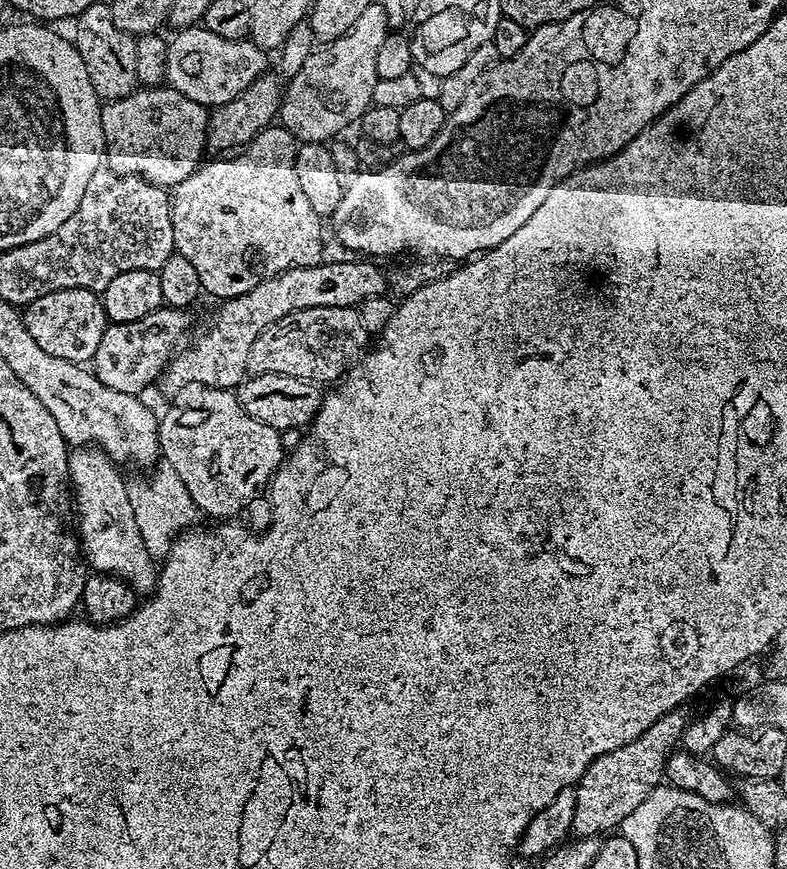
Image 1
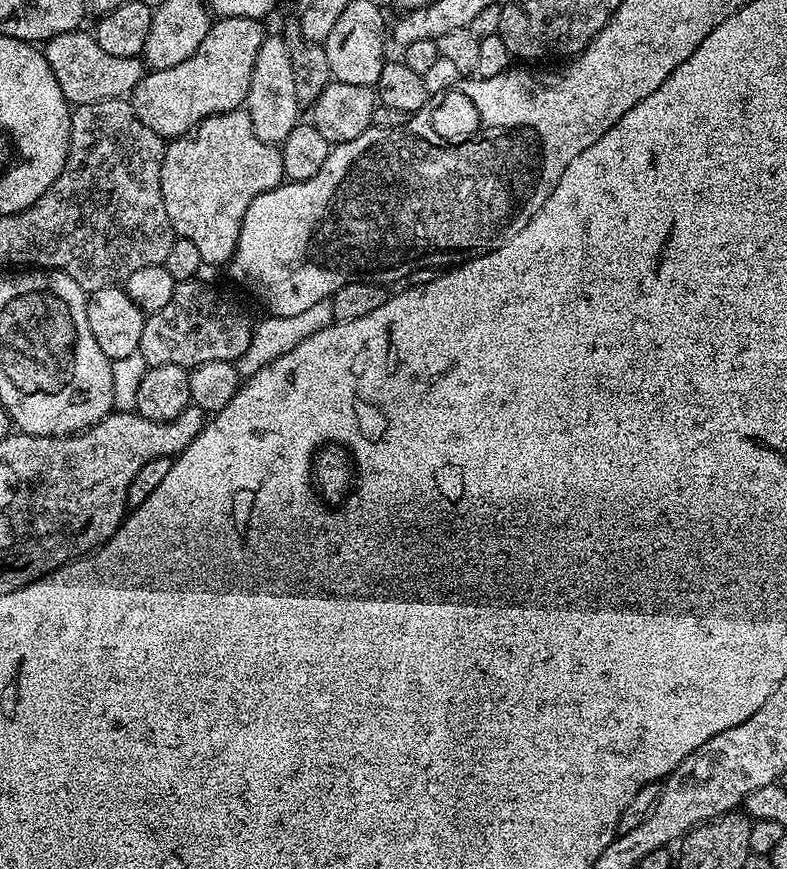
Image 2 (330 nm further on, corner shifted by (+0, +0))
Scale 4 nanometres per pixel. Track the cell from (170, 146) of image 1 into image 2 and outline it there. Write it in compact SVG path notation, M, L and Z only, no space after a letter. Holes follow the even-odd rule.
M250 18L217 19L202 46L186 62L178 62L178 66L161 72L149 71L136 83L136 89L130 93L130 103L138 118L154 134L175 138L189 135L206 118L241 107L248 99L250 78L266 35L264 27L261 21Z

